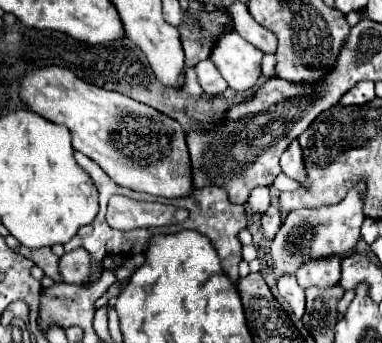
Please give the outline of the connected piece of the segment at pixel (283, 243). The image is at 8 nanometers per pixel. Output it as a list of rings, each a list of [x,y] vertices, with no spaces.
[[[363,183],[355,185],[355,189],[351,189],[351,193],[341,203],[323,205],[319,209],[289,211],[271,243],[271,259],[273,259],[271,267],[273,267],[275,279],[279,281],[283,273],[295,273],[299,265],[303,265],[305,261],[319,261],[325,257],[343,259],[351,251],[355,251],[359,241],[359,229],[365,219],[361,209],[361,197],[363,197]]]

